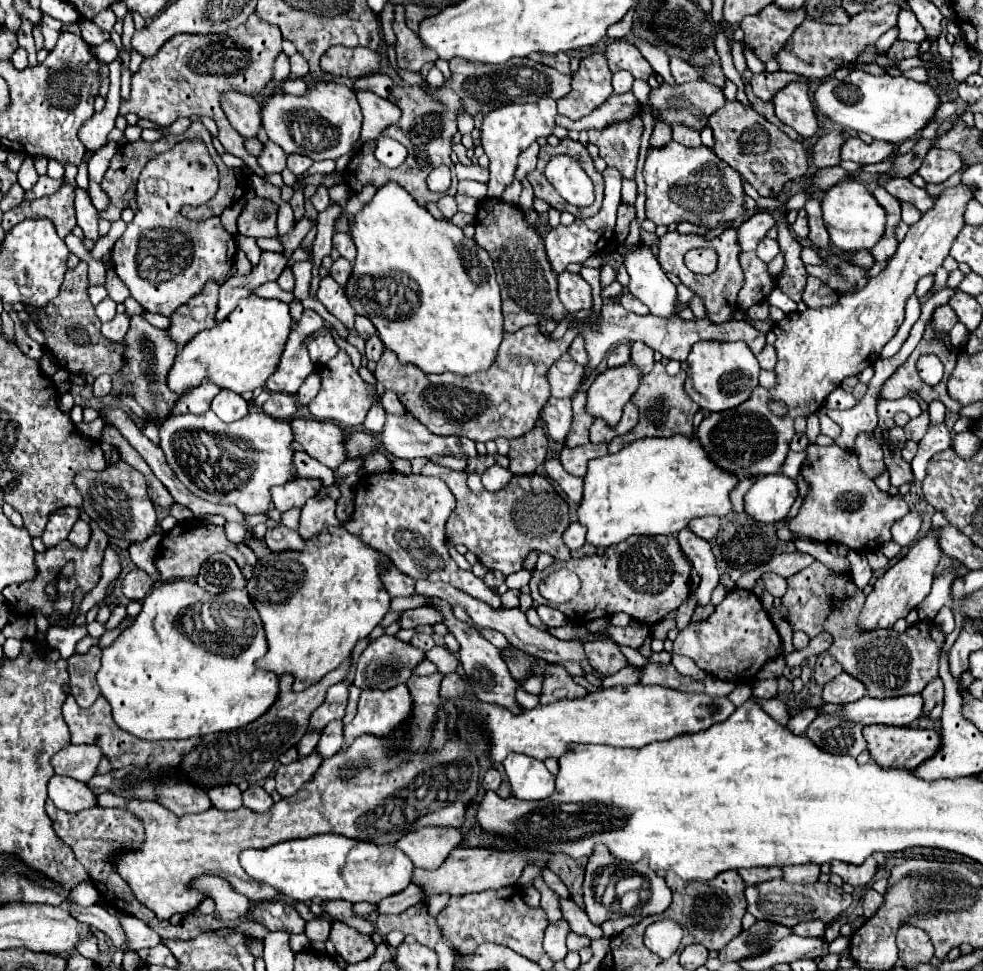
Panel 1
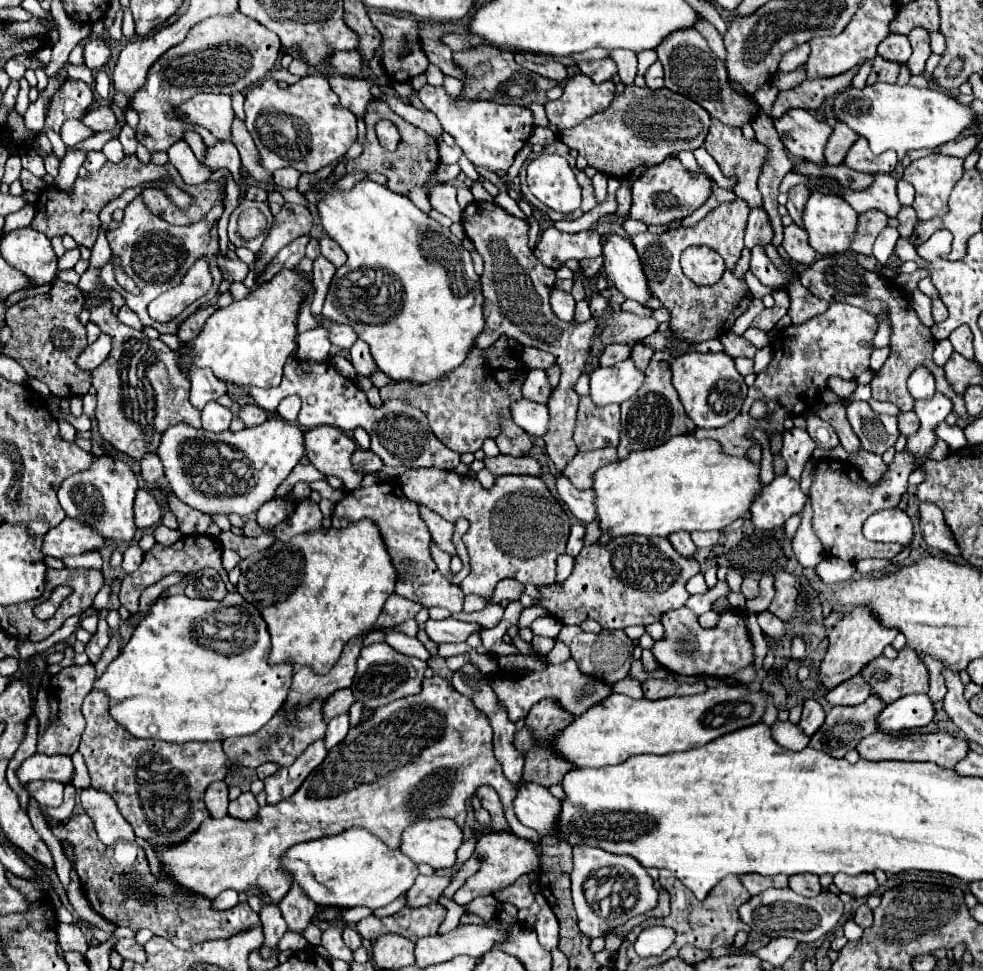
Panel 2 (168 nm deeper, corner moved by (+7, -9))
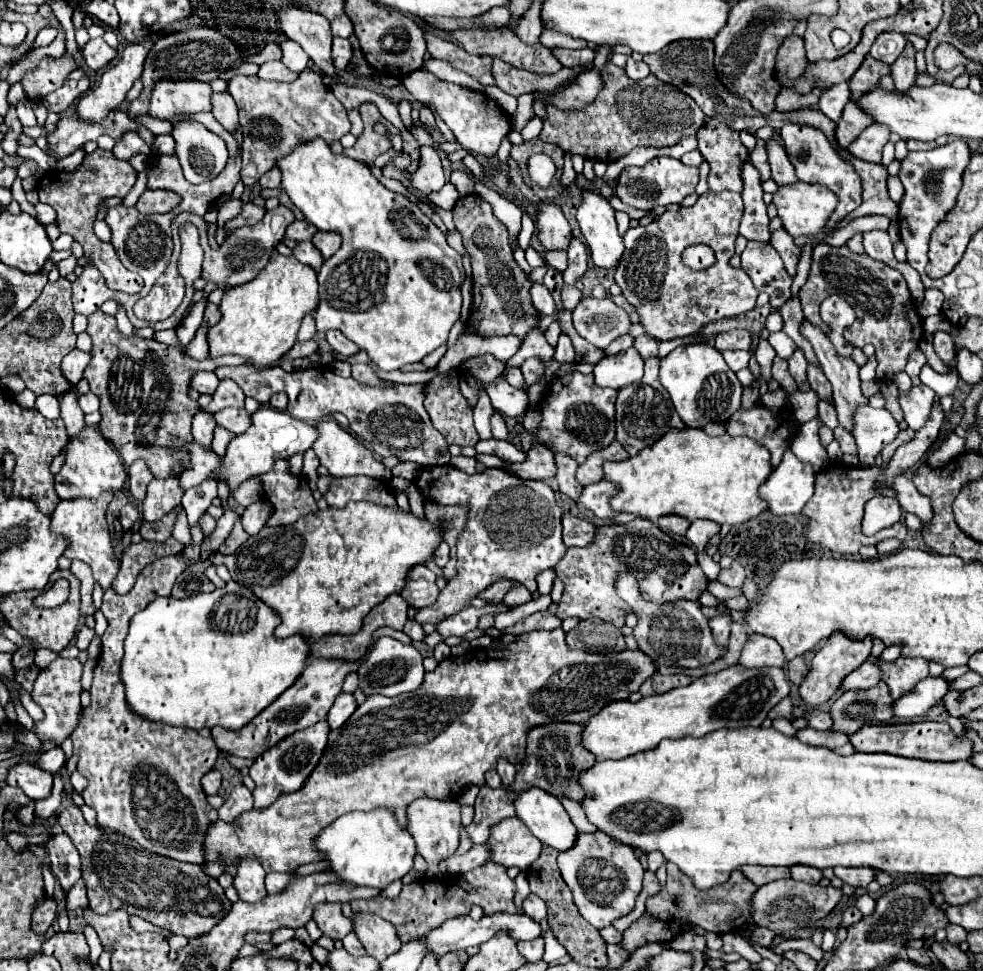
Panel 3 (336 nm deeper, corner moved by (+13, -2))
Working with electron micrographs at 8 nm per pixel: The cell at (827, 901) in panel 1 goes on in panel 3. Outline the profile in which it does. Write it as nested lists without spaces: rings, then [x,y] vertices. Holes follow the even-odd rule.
[[[791,878],[775,880],[757,890],[751,902],[751,914],[757,926],[765,926],[769,930],[781,930],[787,934],[795,928],[803,928],[825,918],[839,904],[841,896],[843,896],[841,888],[833,888],[833,886],[805,884],[805,882],[795,882]]]

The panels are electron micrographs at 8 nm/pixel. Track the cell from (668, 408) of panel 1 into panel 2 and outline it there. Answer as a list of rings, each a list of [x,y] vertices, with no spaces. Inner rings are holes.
[[[657,359],[649,363],[641,389],[629,401],[621,403],[621,423],[621,443],[617,447],[619,459],[625,459],[631,451],[649,449],[669,441],[675,435],[689,435],[697,429],[679,401],[679,395],[671,383],[671,371],[667,367],[661,367]]]

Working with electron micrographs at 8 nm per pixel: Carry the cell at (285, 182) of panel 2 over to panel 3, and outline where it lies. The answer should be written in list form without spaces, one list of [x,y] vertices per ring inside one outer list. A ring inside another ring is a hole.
[[[269,170],[269,172],[265,172],[261,178],[259,178],[259,184],[261,184],[261,188],[279,188],[279,184],[281,184],[281,174],[279,174],[279,170]]]

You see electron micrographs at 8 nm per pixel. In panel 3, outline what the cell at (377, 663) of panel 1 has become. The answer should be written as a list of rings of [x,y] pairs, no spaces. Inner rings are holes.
[[[381,638],[375,642],[373,650],[369,650],[367,662],[363,662],[359,674],[359,688],[371,696],[371,694],[383,694],[383,696],[399,696],[405,692],[415,692],[423,682],[423,664],[421,654],[409,646],[401,644],[393,638]]]

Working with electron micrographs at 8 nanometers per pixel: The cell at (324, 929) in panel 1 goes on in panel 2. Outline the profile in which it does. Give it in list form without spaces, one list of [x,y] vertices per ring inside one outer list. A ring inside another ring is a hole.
[[[295,885],[279,903],[279,909],[283,913],[283,919],[287,921],[289,931],[293,933],[303,933],[313,923],[313,915],[317,913],[317,905],[313,901],[307,901],[307,897],[303,897],[303,891],[295,889]]]

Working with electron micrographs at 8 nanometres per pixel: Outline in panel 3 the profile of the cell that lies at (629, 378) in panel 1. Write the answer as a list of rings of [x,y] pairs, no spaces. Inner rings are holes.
[[[629,348],[627,352],[605,356],[601,362],[597,362],[593,374],[595,374],[597,386],[621,390],[623,386],[629,386],[641,378],[643,358],[637,350]]]

